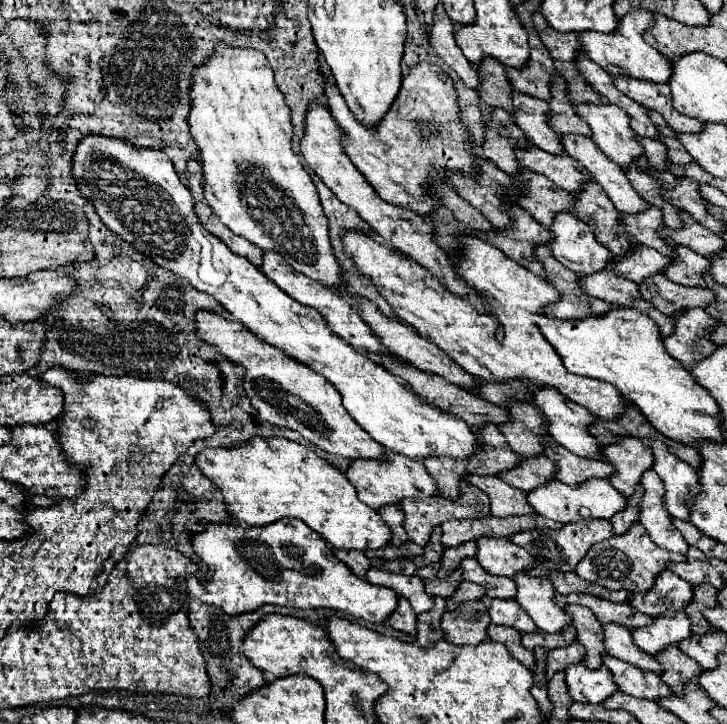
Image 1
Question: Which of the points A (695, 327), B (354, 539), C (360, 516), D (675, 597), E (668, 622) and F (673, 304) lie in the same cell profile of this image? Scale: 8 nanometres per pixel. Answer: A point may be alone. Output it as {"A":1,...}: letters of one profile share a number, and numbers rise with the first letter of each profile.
{"A":1,"B":2,"C":2,"D":3,"E":4,"F":5}

